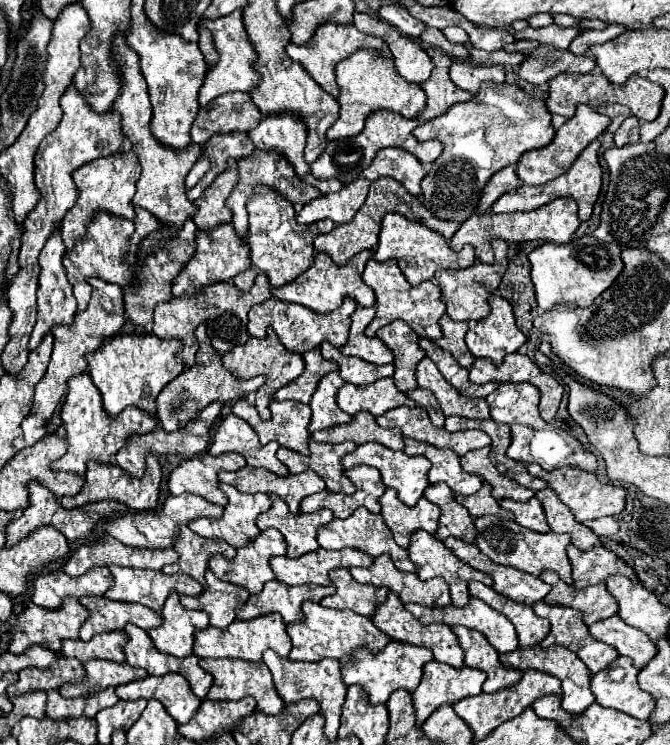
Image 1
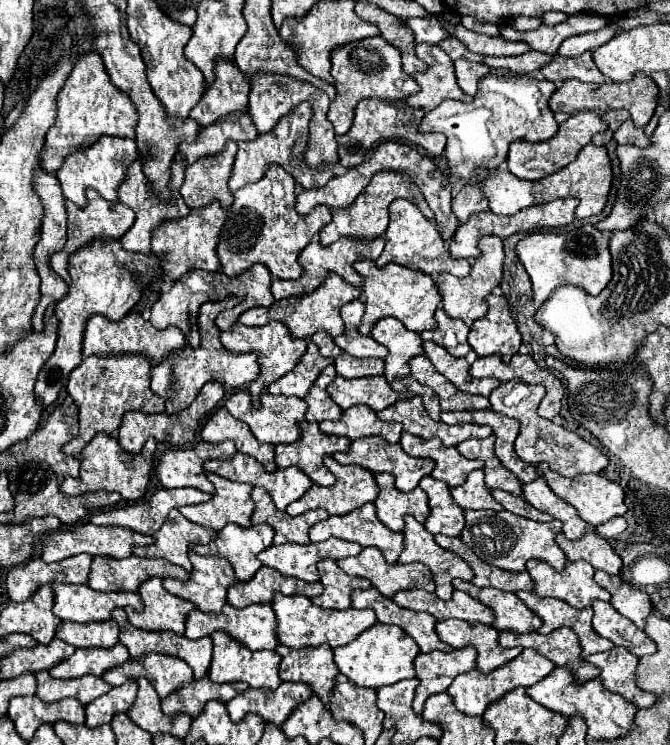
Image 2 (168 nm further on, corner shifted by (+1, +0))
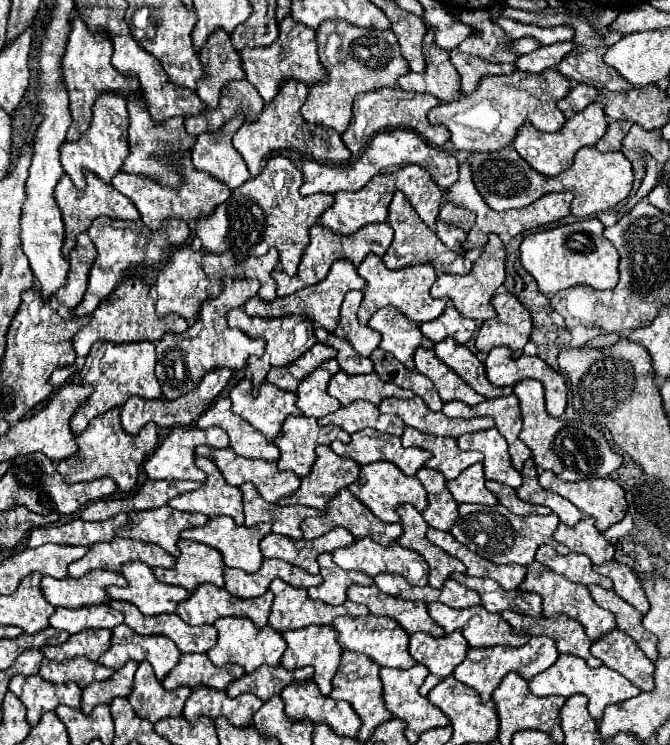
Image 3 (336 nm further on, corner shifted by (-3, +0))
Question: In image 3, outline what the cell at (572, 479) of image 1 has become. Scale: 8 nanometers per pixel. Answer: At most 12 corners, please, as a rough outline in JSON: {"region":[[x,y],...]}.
{"region":[[543,470],[539,484],[593,516],[605,532],[627,512],[623,488],[609,478],[559,480]]}

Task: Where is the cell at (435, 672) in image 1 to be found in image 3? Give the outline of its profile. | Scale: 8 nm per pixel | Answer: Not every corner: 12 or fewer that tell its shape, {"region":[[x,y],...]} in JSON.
{"region":[[411,634],[409,654],[429,668],[427,696],[465,660],[469,642]]}

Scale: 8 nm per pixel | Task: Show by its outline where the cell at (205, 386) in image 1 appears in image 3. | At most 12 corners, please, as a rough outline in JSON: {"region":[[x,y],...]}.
{"region":[[225,280],[183,334],[165,334],[155,374],[167,400],[217,368],[243,370],[265,342],[225,324],[259,290]]}

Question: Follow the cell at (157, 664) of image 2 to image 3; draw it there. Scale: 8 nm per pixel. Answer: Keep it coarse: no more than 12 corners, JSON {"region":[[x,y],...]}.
{"region":[[121,624],[113,646],[99,658],[121,670],[129,660],[149,660],[163,682],[181,652],[173,640],[145,638]]}

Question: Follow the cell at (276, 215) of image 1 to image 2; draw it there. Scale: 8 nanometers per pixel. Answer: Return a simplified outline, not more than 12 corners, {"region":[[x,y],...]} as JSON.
{"region":[[271,164],[233,194],[217,244],[235,278],[261,262],[303,274],[301,250],[329,222],[297,214],[293,176]]}

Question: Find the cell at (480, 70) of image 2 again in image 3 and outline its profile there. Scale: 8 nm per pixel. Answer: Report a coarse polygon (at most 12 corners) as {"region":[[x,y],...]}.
{"region":[[451,50],[463,94],[473,94],[481,78],[503,74],[499,64]]}

